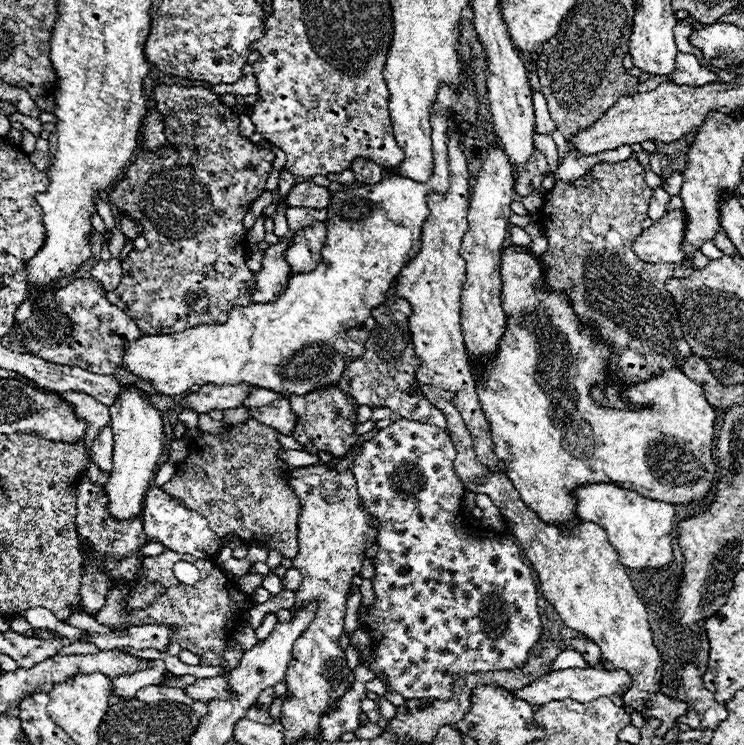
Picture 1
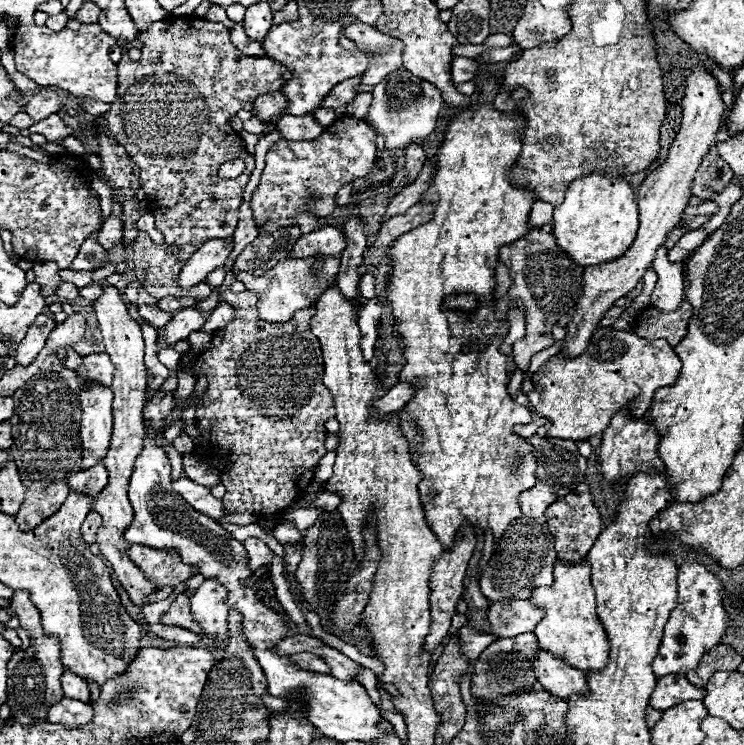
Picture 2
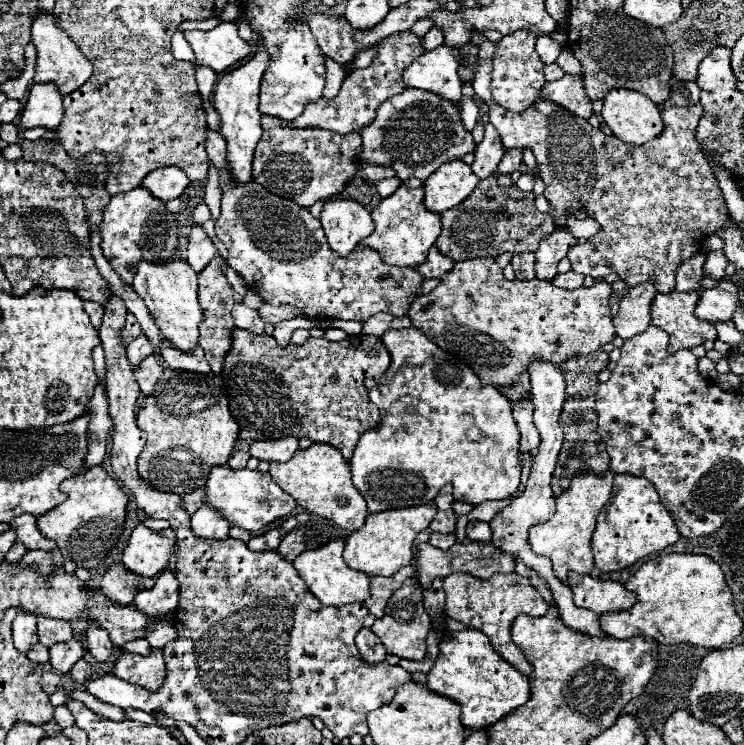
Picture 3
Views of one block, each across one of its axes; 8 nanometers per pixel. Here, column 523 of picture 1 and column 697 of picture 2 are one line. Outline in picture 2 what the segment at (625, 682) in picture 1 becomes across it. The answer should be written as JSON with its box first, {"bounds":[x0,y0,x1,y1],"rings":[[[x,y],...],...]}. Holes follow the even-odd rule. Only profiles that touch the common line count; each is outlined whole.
{"bounds":[650,676,706,712],"rings":[[[662,676],[658,678],[656,690],[650,698],[650,706],[664,712],[686,700],[702,700],[704,696],[706,696],[706,690],[694,688],[684,676]]]}

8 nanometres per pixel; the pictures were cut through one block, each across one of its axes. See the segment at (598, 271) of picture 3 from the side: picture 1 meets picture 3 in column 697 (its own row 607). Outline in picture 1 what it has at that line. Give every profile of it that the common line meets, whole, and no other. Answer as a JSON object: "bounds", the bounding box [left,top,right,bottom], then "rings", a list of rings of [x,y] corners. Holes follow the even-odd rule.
{"bounds":[96,550,252,666],"rings":[[[164,550],[158,556],[144,558],[140,564],[140,570],[148,582],[154,582],[164,592],[158,594],[154,598],[154,602],[150,602],[148,606],[128,612],[128,610],[124,610],[124,606],[126,606],[126,596],[130,594],[130,588],[126,584],[116,584],[106,596],[106,606],[96,614],[98,624],[102,624],[102,626],[164,624],[164,626],[172,628],[174,642],[178,642],[182,648],[200,656],[202,666],[224,666],[226,660],[222,658],[222,652],[226,650],[226,642],[232,638],[232,634],[224,626],[228,620],[234,620],[236,626],[244,624],[244,616],[252,608],[250,596],[240,592],[236,582],[230,580],[228,576],[224,576],[222,570],[212,560],[202,560],[202,558],[194,558],[194,556],[178,556],[176,552],[170,552],[170,550]],[[178,560],[192,562],[200,570],[200,582],[196,586],[184,586],[174,578],[172,566]]]}

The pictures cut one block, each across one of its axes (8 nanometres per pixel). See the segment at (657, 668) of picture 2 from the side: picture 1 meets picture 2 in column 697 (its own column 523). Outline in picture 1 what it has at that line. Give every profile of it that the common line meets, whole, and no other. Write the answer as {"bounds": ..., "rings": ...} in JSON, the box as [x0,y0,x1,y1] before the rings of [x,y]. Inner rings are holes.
{"bounds":[352,420,542,700],"rings":[[[396,420],[394,424],[388,426],[388,430],[380,430],[380,436],[368,440],[362,448],[362,454],[354,460],[352,464],[352,474],[356,478],[356,486],[358,486],[358,496],[360,496],[360,504],[362,508],[376,520],[376,542],[380,544],[378,554],[374,556],[374,578],[372,578],[372,590],[374,590],[374,602],[368,606],[368,610],[362,610],[366,614],[364,620],[364,628],[370,634],[370,652],[358,652],[358,660],[362,666],[368,664],[368,668],[376,674],[376,678],[380,678],[380,674],[384,674],[388,678],[388,686],[398,692],[402,698],[406,700],[448,700],[452,696],[452,682],[454,676],[468,676],[474,672],[492,672],[492,670],[514,670],[514,668],[522,668],[528,662],[528,654],[530,648],[540,640],[542,634],[542,622],[540,622],[540,614],[538,614],[538,594],[536,594],[536,582],[532,578],[532,570],[522,562],[522,554],[520,548],[496,534],[496,532],[474,532],[468,530],[462,524],[462,494],[464,494],[464,486],[460,482],[460,478],[456,476],[454,470],[454,446],[450,442],[450,436],[430,424],[422,424],[422,422],[414,422],[414,420]]]}

